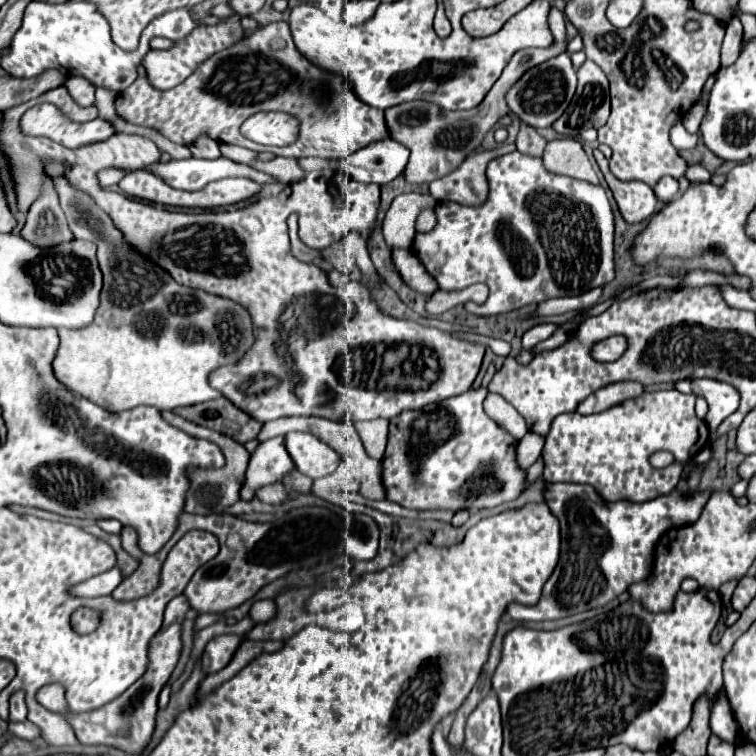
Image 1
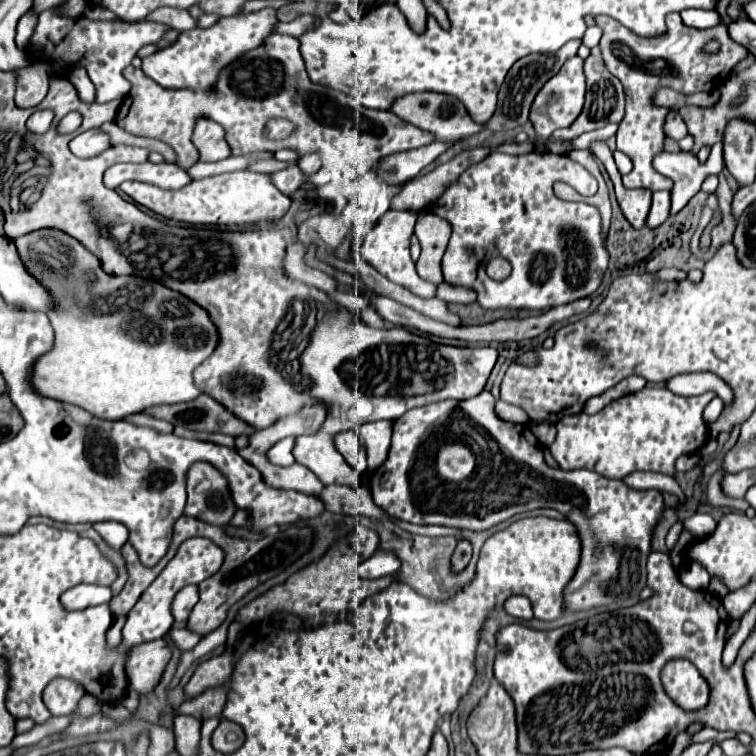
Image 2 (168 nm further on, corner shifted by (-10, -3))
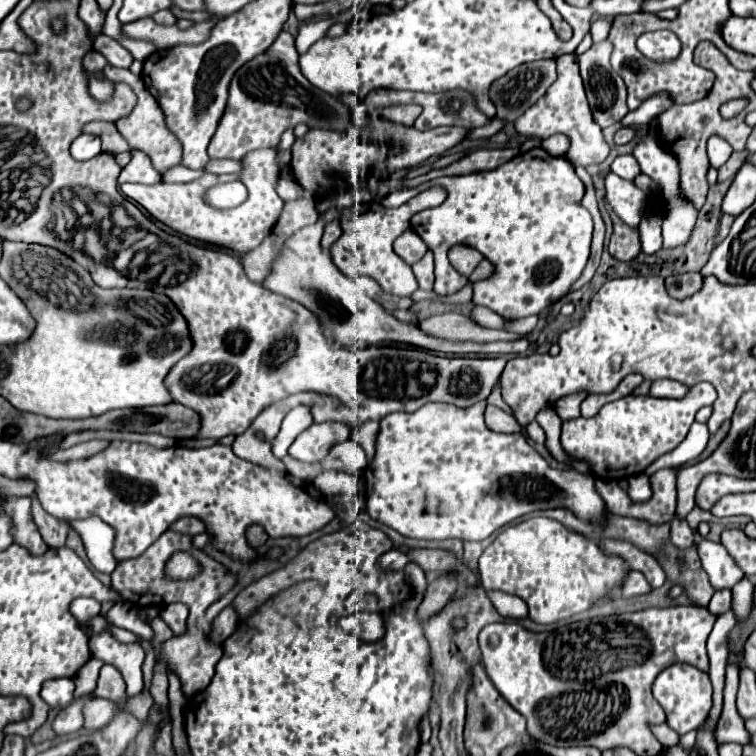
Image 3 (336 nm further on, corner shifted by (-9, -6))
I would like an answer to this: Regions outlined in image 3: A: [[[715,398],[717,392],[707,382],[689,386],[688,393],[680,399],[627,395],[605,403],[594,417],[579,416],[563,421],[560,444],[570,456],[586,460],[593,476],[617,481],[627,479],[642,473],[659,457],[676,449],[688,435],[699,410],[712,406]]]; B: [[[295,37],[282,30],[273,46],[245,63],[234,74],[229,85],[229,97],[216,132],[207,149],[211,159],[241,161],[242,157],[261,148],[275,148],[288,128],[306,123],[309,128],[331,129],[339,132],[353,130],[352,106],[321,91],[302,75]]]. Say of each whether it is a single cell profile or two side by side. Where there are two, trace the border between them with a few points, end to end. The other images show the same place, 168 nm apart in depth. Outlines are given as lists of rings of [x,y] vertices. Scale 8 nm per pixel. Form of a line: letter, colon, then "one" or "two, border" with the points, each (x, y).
A: one
B: one

